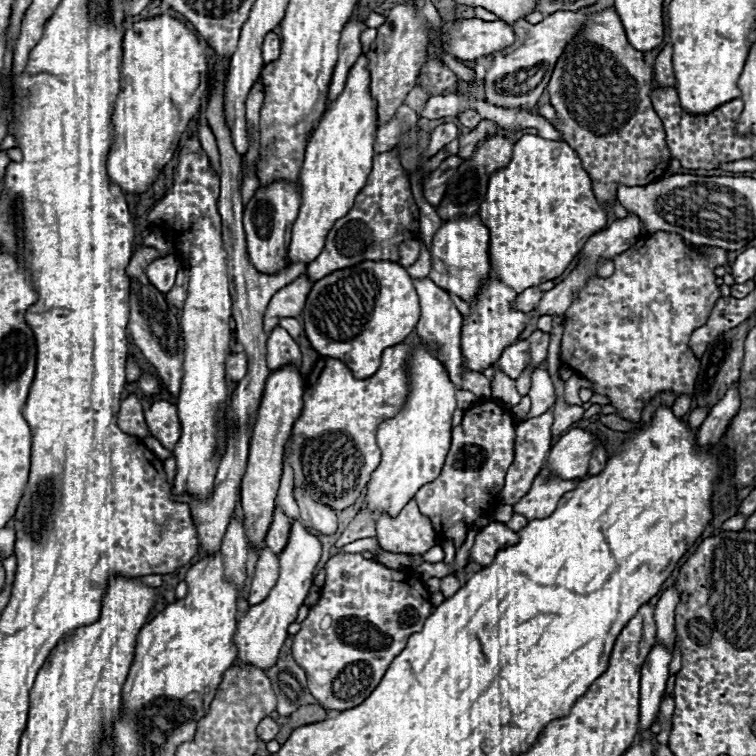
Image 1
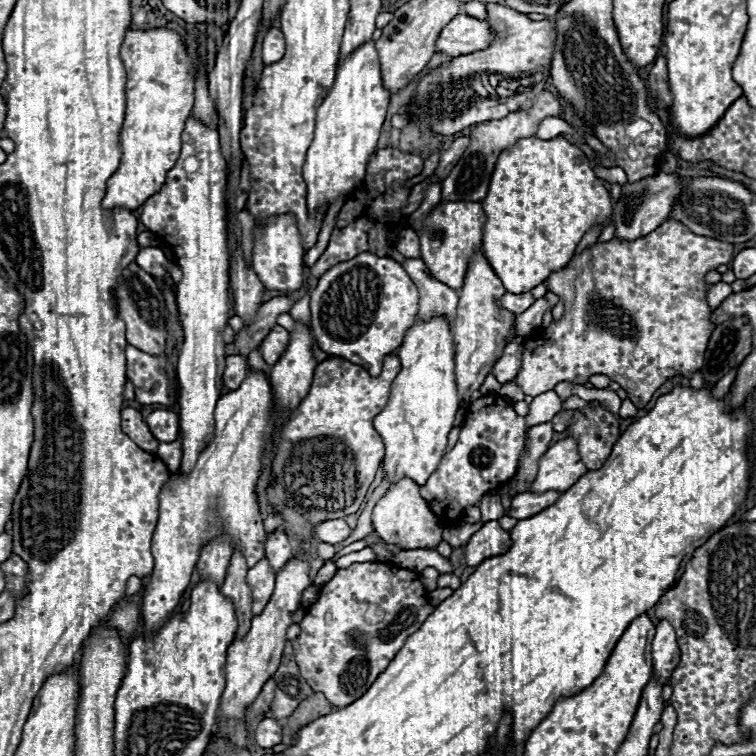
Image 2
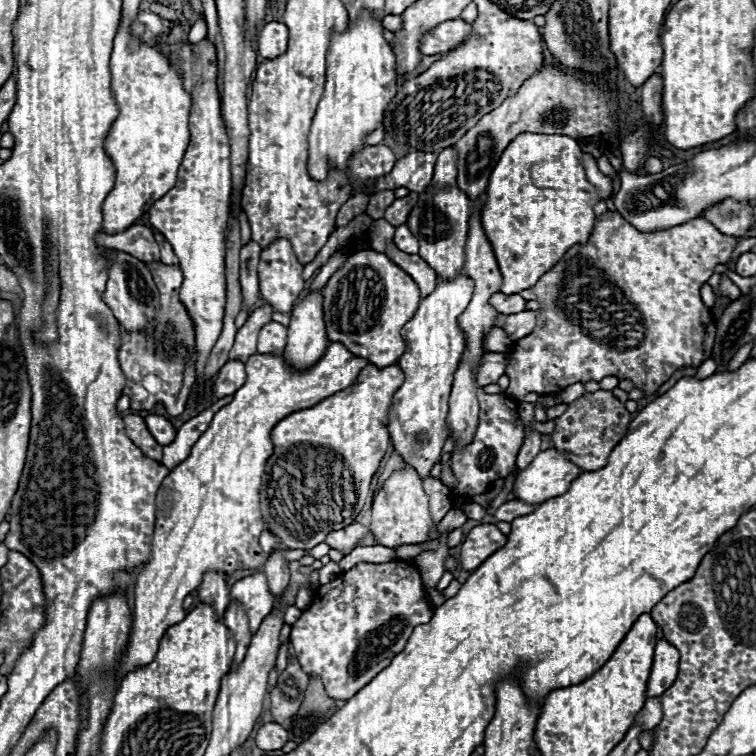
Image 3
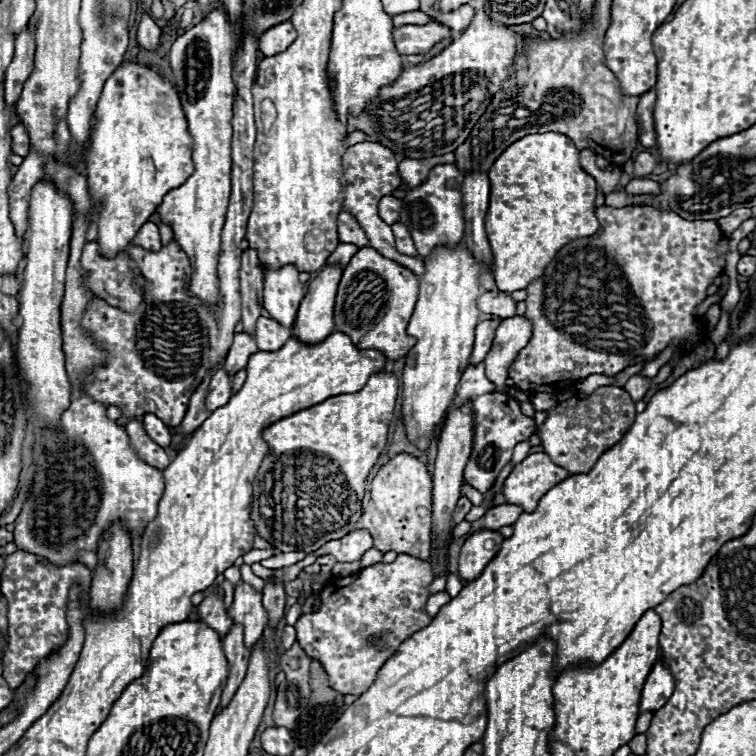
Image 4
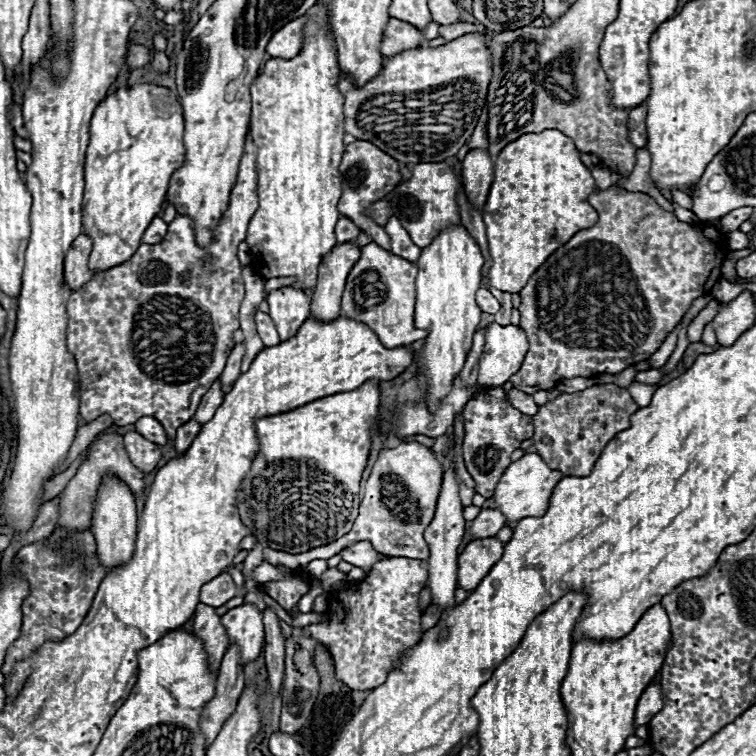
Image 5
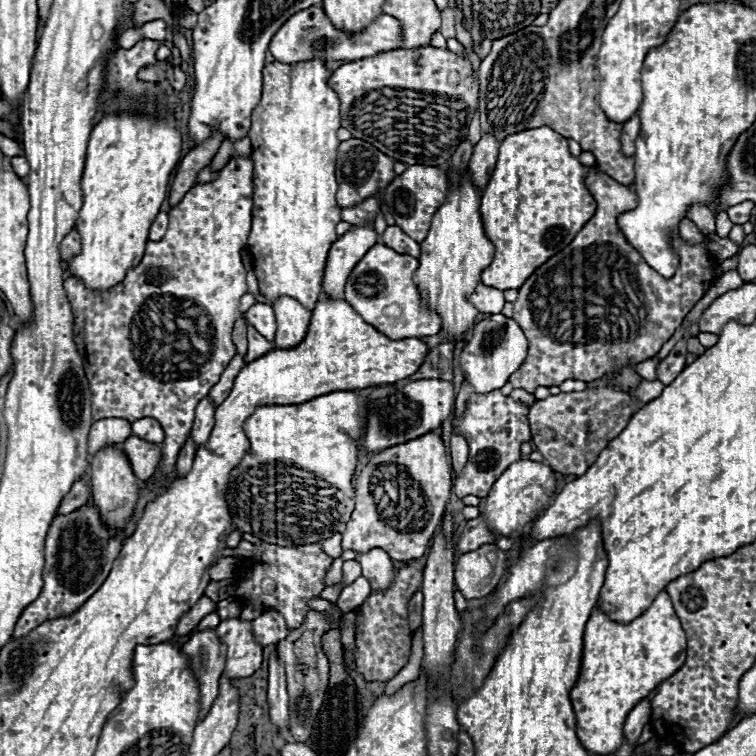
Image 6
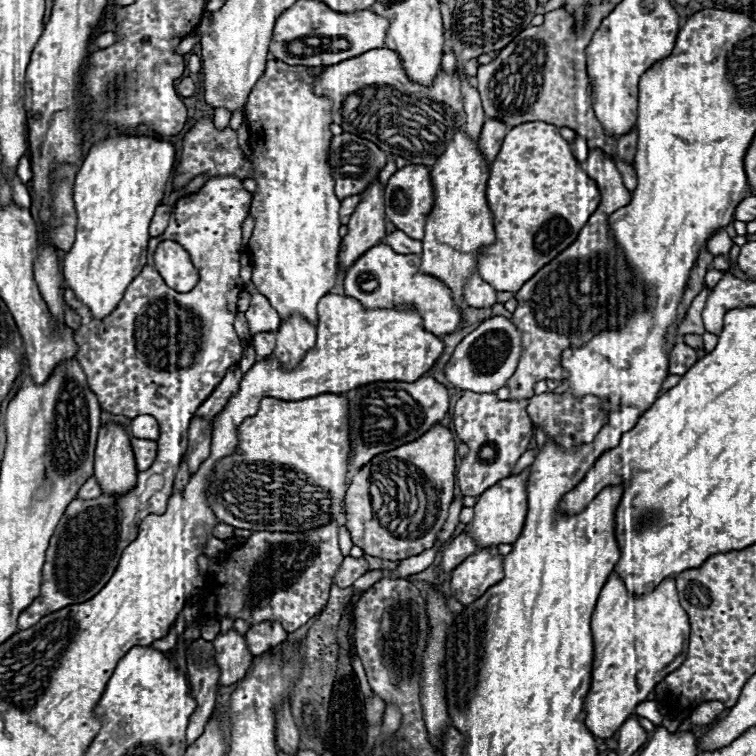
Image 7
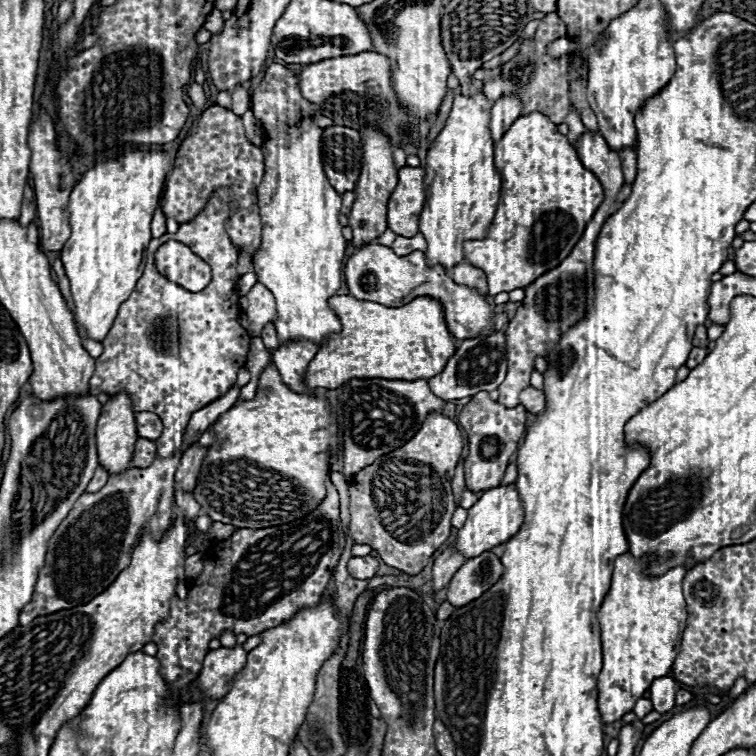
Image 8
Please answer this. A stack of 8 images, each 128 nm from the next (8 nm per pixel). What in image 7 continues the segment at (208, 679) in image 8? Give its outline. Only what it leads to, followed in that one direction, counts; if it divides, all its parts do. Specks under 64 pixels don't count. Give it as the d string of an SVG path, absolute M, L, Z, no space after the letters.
M234 628L228 632L220 632L214 640L216 648L216 664L220 666L220 684L230 686L242 680L252 666L254 656L248 652L246 638L240 636Z

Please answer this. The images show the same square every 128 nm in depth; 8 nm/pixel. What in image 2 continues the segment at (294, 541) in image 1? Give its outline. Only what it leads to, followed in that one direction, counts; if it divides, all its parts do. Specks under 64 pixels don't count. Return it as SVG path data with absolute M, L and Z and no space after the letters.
M294 554L286 564L284 568L276 574L276 592L272 594L270 602L266 604L266 608L258 614L258 616L252 616L252 624L250 624L250 630L244 638L240 640L234 640L230 646L228 646L228 660L226 660L226 688L224 688L224 694L222 694L222 702L220 702L220 716L224 718L242 718L244 716L244 708L258 696L260 688L264 686L264 682L276 672L278 664L280 664L280 658L282 658L282 650L284 650L284 644L286 644L286 628L292 626L292 612L300 608L300 600L302 600L302 592L312 586L312 580L308 578L308 570L310 570L310 554Z

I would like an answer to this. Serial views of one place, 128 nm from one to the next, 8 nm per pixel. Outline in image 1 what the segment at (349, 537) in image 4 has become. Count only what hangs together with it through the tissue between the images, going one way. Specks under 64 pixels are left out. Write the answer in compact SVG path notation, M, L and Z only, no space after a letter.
M294 488L294 500L300 506L300 516L298 520L310 528L310 530L318 530L320 534L332 534L338 528L338 520L336 514L330 506L314 500L308 490L302 488Z

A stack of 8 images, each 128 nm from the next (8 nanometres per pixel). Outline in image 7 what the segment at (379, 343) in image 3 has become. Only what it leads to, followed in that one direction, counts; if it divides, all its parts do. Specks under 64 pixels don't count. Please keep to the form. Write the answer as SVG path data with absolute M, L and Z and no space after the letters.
M378 244L372 246L364 256L360 256L352 268L344 274L344 288L346 294L362 304L364 310L398 310L400 304L410 304L422 314L422 326L424 330L444 336L450 332L456 332L462 312L452 304L452 296L440 280L434 276L424 276L418 272L420 268L420 256L418 254L396 254L390 246Z

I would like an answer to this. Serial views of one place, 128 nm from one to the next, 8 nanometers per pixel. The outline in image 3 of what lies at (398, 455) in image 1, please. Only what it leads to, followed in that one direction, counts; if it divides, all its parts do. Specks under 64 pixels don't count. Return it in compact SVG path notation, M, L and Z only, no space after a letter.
M460 274L456 280L440 280L436 290L422 298L416 314L402 328L406 342L404 354L398 358L398 366L404 370L406 380L394 392L388 408L388 434L396 454L412 466L420 478L426 478L432 466L440 460L444 442L448 438L448 396L454 382L454 372L464 352L464 334L456 324L456 318L468 306L472 298L472 280Z

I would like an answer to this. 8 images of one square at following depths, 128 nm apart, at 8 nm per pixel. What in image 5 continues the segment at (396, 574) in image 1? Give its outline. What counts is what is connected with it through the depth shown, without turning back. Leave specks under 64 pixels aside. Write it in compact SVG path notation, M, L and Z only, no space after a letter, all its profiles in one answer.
M384 558L374 564L368 576L362 582L344 582L338 590L330 592L330 606L326 610L326 620L318 624L308 624L302 628L302 634L314 638L318 644L326 646L336 670L336 680L346 684L352 690L372 690L384 684L386 674L398 664L398 658L404 650L418 644L422 636L422 610L418 606L420 590L428 582L428 562L412 558Z

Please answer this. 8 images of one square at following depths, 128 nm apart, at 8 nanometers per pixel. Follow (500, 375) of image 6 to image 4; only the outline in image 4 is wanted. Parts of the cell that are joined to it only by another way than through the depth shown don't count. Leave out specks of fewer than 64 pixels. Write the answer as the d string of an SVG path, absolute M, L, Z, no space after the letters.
M512 316L508 320L502 320L496 328L494 346L486 356L486 376L496 386L506 386L508 378L508 364L516 358L516 352L528 344L532 336L532 322L526 316Z

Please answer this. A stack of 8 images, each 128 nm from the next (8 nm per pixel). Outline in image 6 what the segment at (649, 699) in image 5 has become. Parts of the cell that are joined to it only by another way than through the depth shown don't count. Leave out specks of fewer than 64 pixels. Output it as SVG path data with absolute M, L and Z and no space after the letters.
M644 698L642 702L638 702L632 708L632 712L628 714L626 724L624 724L624 736L626 736L628 744L636 746L636 740L638 740L642 728L648 724L650 716L652 716L652 708L650 708L650 700L648 698Z

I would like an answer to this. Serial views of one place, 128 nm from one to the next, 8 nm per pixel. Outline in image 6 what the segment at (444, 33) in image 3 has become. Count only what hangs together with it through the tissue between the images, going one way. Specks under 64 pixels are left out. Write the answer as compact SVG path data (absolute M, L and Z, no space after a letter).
M312 6L306 8L304 12L296 12L296 16L288 18L282 28L276 32L276 36L270 42L270 52L278 62L284 64L294 64L294 62L304 62L312 58L322 58L322 60L360 60L364 56L374 56L376 52L388 52L396 50L402 46L402 24L400 20L382 14L376 18L364 32L356 36L348 36L332 26L328 16L322 12L322 8Z

